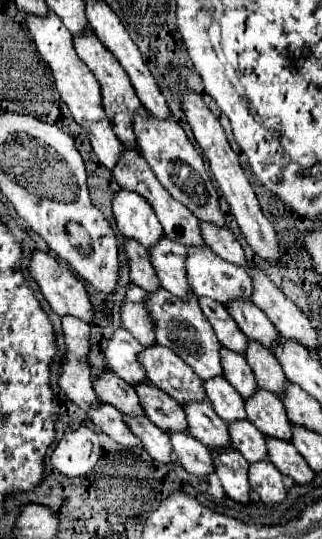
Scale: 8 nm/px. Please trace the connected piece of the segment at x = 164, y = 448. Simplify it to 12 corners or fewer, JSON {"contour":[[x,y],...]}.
{"contour":[[123,417],[159,463],[175,463],[165,431],[147,417]]}

